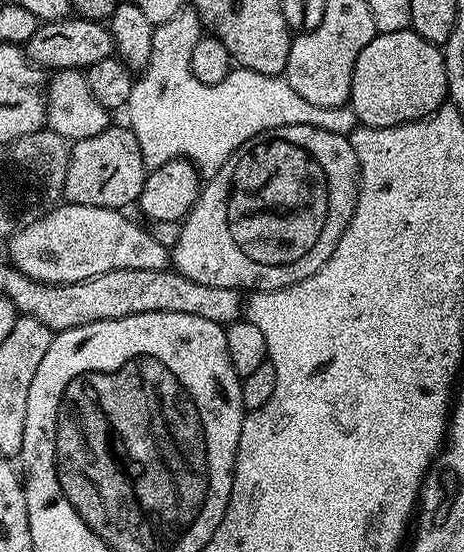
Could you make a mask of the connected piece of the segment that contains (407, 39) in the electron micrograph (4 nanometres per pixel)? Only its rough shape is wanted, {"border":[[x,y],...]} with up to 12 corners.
{"border":[[375,35],[352,69],[361,126],[420,121],[447,102],[442,47]]}

